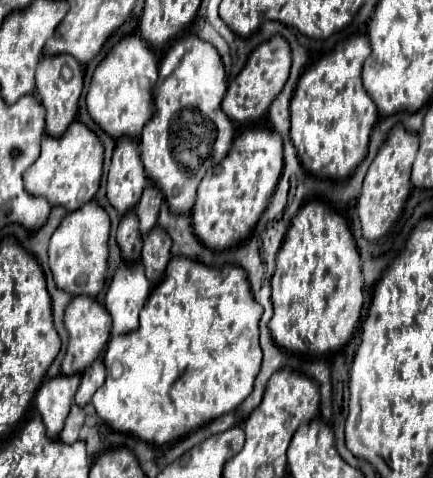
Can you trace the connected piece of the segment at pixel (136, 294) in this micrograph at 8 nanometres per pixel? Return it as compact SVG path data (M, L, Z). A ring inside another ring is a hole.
M135 262L133 266L129 264L121 264L109 284L109 290L107 290L107 296L105 296L105 308L109 310L111 318L113 318L113 334L127 334L129 330L137 330L137 322L139 322L139 312L147 300L151 292L151 284L149 280L145 278L145 272L143 272L143 266L141 262Z

